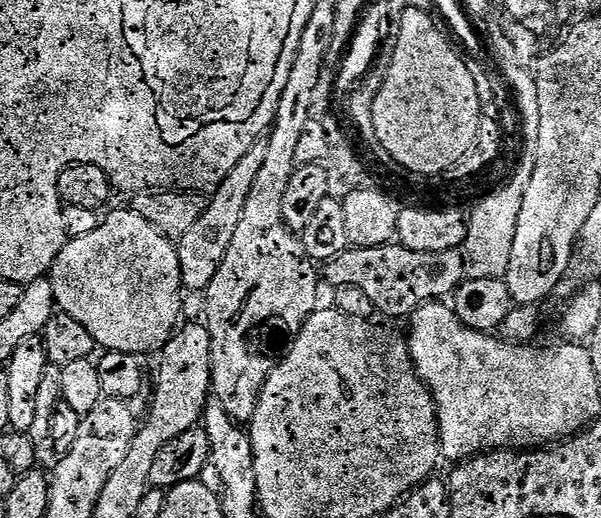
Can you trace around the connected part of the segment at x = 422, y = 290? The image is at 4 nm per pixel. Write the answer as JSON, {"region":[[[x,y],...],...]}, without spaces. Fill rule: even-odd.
{"region":[[[399,242],[374,246],[373,248],[349,247],[347,252],[338,254],[332,260],[327,261],[325,268],[328,269],[325,272],[323,269],[322,276],[327,283],[329,280],[333,286],[341,284],[358,286],[366,293],[364,300],[368,304],[372,303],[382,315],[404,316],[404,318],[411,317],[412,313],[424,304],[440,302],[451,297],[466,279],[466,257],[463,251],[445,248],[443,252],[419,252],[410,246],[404,245],[403,248]]]}

